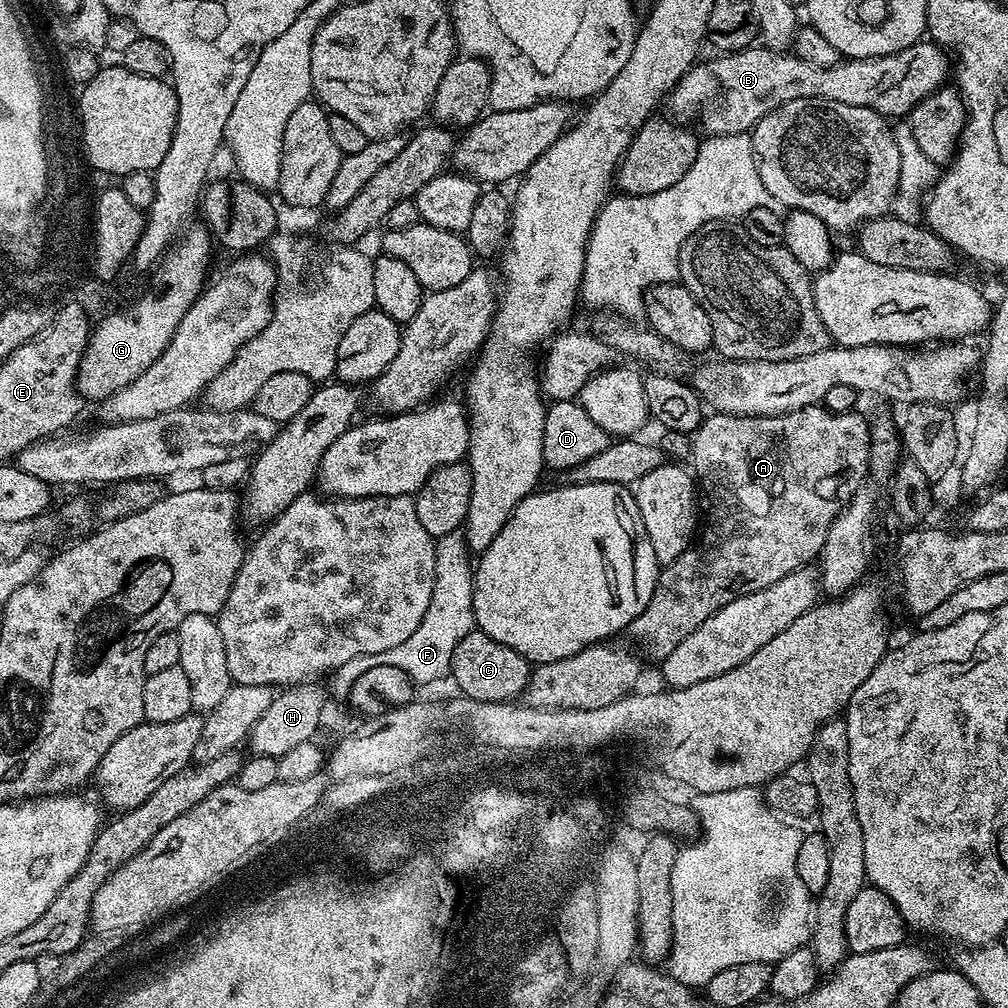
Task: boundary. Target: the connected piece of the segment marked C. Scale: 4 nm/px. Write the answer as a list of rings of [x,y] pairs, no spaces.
[[[473,630],[456,644],[452,652],[450,676],[460,688],[459,693],[469,700],[505,703],[523,693],[531,669],[530,662],[517,651],[495,642],[485,632]]]

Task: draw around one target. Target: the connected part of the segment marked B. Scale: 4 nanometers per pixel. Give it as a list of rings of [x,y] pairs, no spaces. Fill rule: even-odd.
[[[917,42],[901,52],[869,60],[845,59],[824,68],[813,60],[772,51],[765,46],[717,55],[717,60],[697,62],[672,87],[670,101],[677,121],[697,120],[699,131],[708,136],[733,136],[748,132],[778,106],[798,98],[846,102],[846,106],[869,108],[885,118],[904,118],[922,98],[945,87],[950,76],[950,56],[935,42]]]

